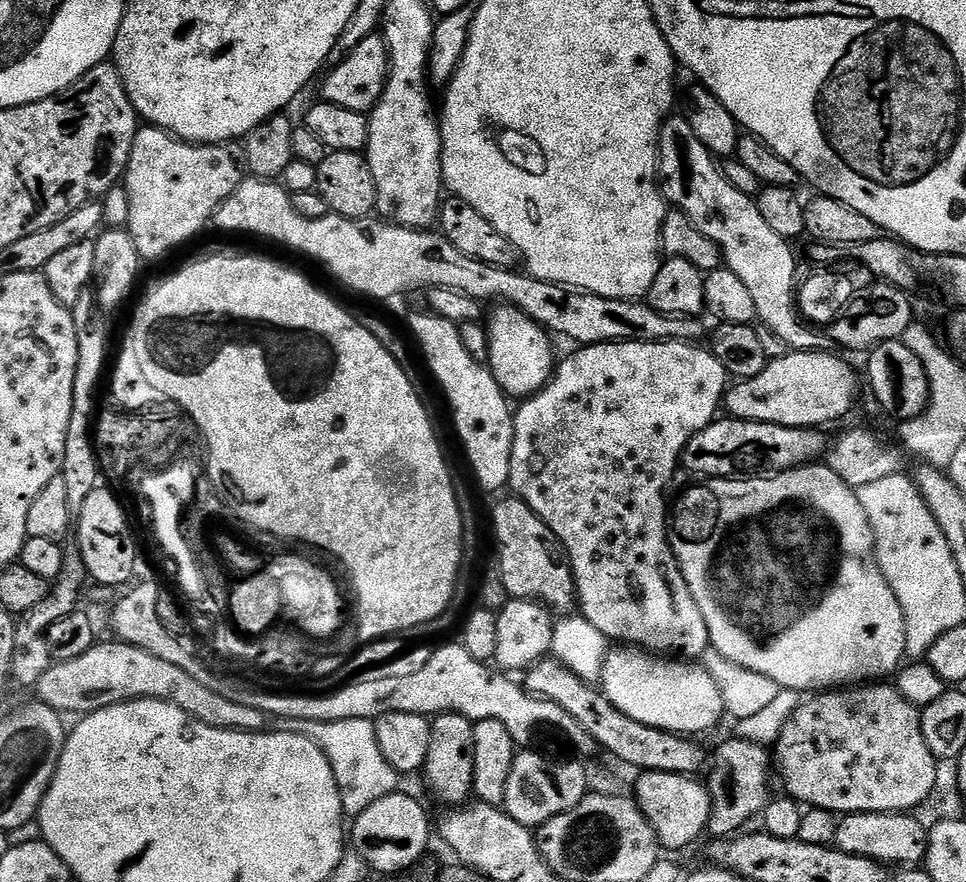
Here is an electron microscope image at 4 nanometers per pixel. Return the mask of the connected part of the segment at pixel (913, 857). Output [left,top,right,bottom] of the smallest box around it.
[835,812,928,866]

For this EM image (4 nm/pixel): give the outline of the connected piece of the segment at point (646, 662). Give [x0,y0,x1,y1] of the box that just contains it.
[600,646,726,734]

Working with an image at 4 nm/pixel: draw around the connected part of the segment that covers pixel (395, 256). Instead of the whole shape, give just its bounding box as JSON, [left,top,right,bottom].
[214,178,696,346]

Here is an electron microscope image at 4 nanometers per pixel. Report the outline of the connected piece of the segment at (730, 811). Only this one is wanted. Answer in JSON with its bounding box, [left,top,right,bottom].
[706,738,770,838]

